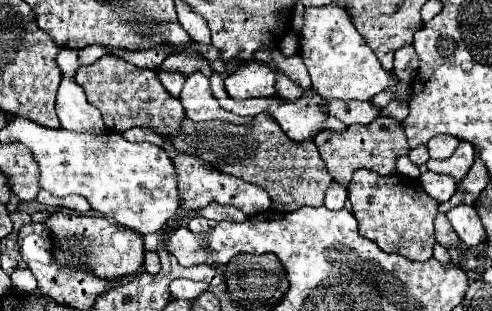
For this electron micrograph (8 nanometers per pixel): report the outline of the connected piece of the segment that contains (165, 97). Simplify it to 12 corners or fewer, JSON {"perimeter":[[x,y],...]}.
{"perimeter":[[104,55],[76,83],[108,131],[178,133],[184,107],[154,69]]}

